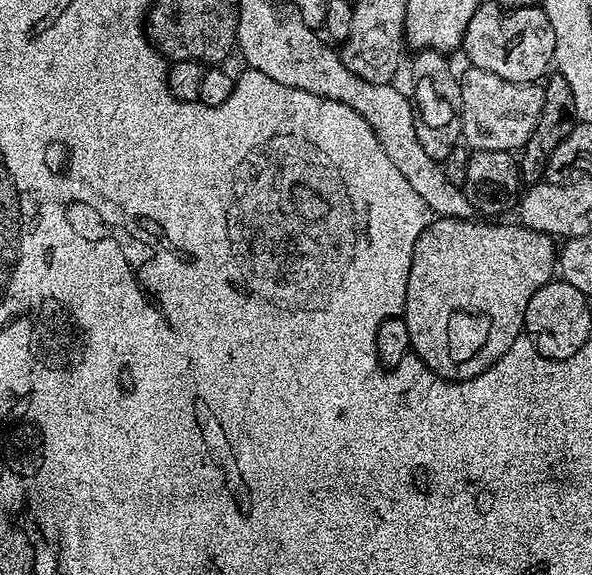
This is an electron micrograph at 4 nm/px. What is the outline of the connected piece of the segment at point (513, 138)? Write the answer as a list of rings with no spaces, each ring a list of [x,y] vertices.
[[[470,67],[467,70],[460,77],[462,141],[474,151],[483,149],[513,154],[523,149],[532,131],[536,131],[536,119],[540,119],[540,111],[544,107],[542,85],[533,81],[512,83],[483,69]]]

